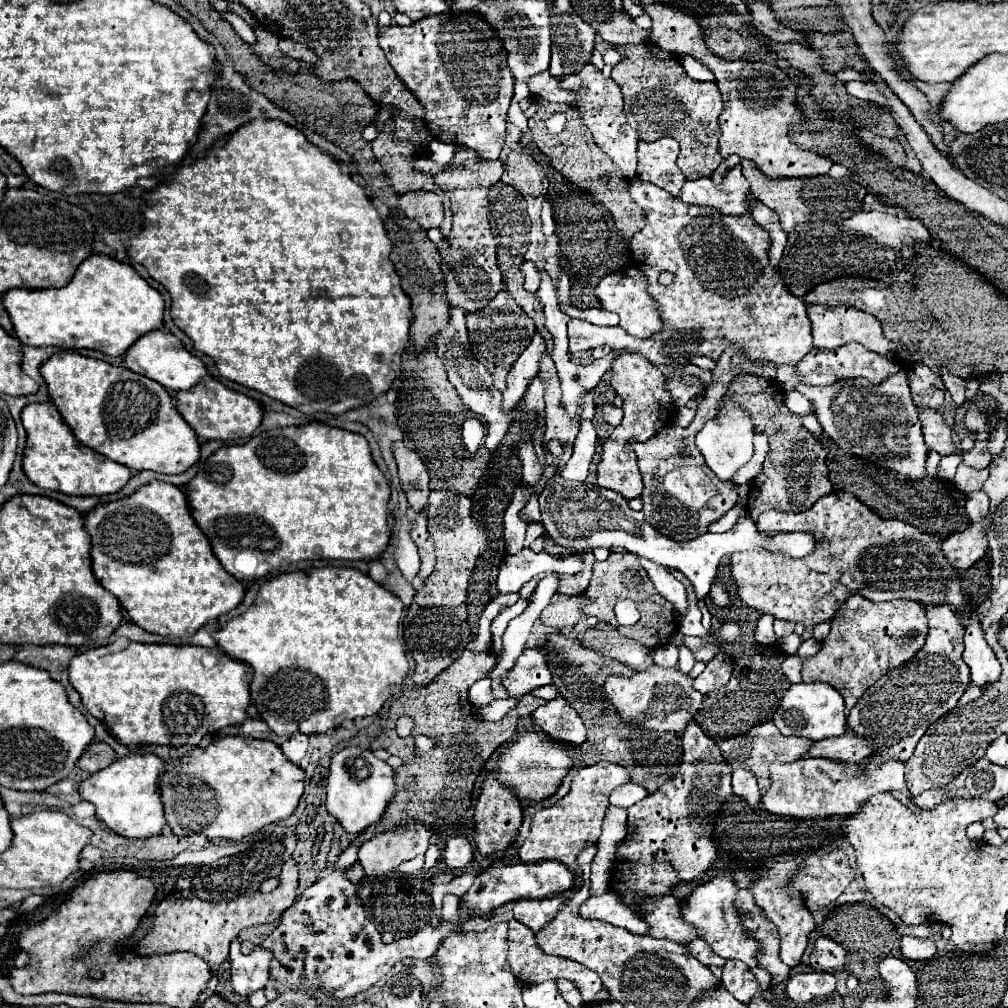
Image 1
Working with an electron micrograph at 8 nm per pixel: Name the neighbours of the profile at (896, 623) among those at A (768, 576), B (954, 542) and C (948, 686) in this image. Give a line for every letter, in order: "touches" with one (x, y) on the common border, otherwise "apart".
A: touches (875, 601)
B: apart
C: touches (901, 664)

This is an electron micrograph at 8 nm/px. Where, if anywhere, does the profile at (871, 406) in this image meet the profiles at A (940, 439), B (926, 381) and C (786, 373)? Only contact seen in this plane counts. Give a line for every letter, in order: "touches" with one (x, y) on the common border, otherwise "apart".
A: touches (922, 431)
B: touches (910, 391)
C: touches (848, 378)

